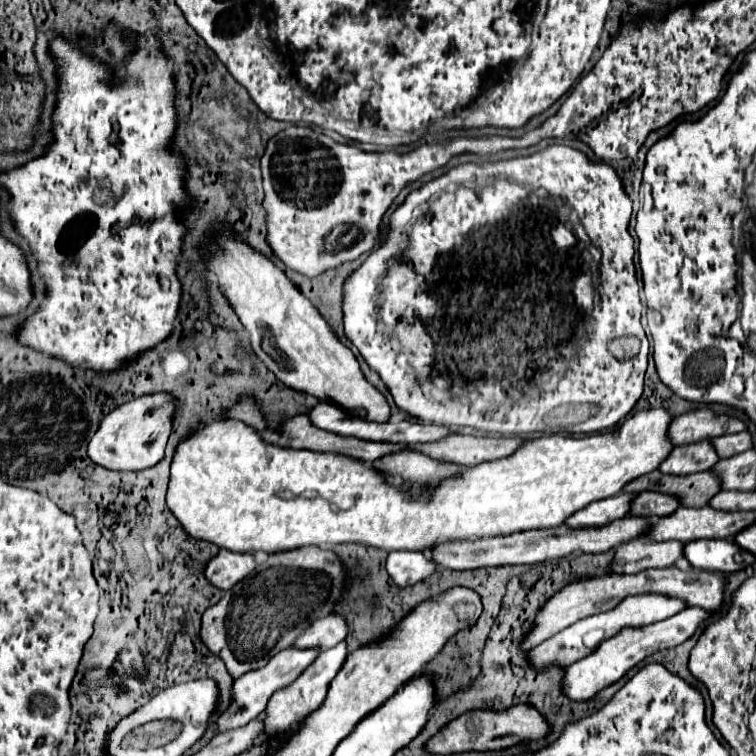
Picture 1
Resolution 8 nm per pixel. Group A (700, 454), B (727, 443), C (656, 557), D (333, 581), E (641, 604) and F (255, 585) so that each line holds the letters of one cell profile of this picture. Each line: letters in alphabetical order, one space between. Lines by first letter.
A
B
C
D F
E

